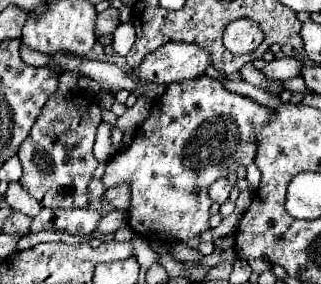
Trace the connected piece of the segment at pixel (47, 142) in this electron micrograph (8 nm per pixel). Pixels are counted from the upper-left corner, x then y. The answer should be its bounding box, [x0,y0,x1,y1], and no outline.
[19,93,101,209]

